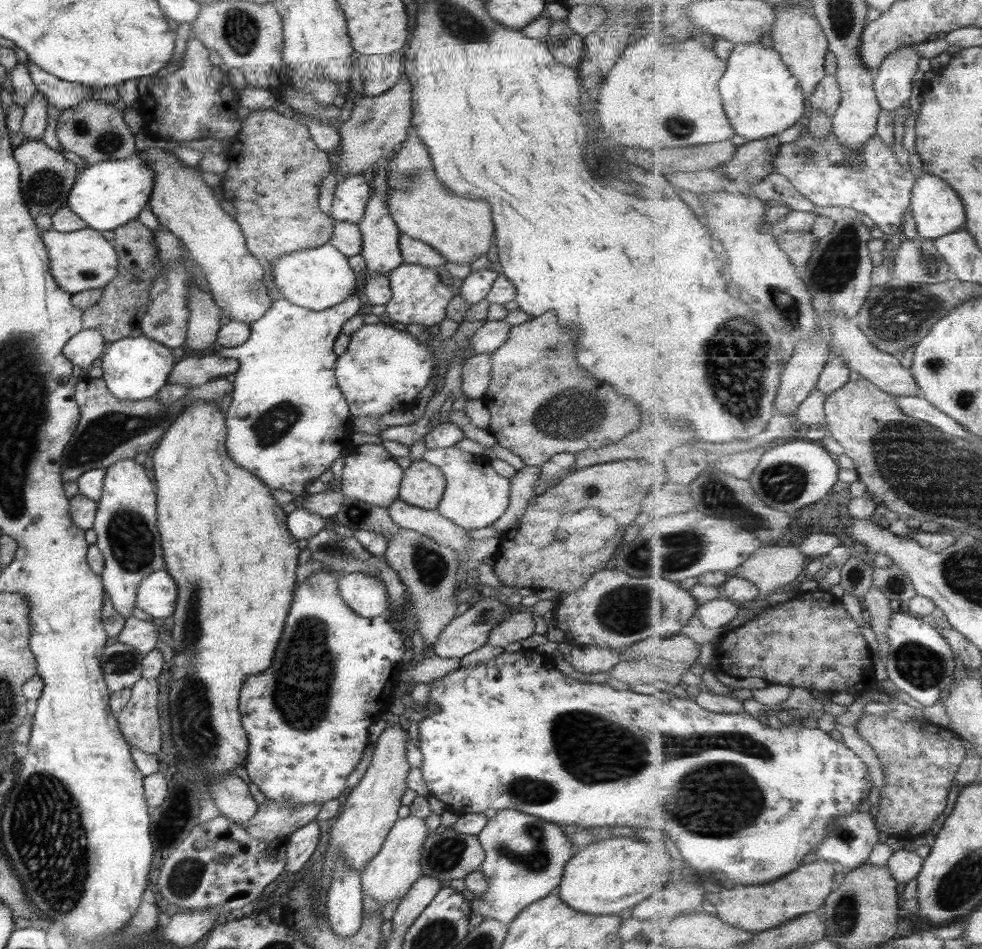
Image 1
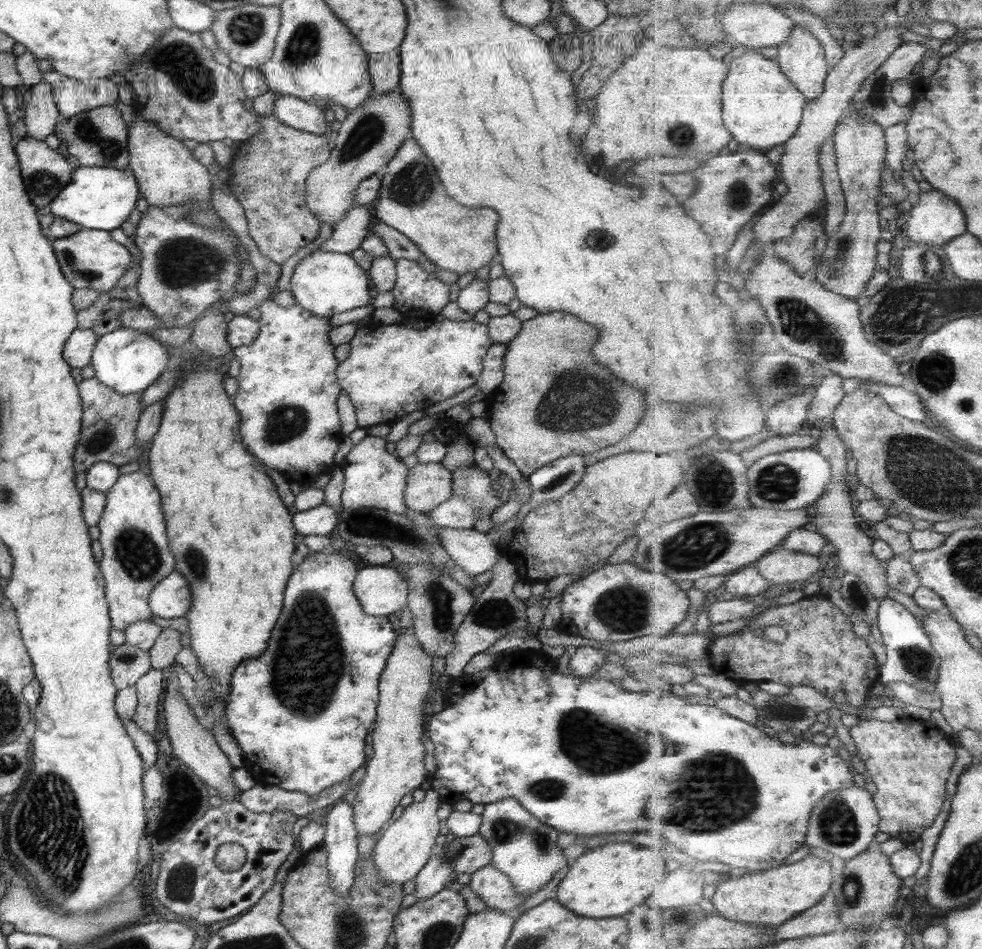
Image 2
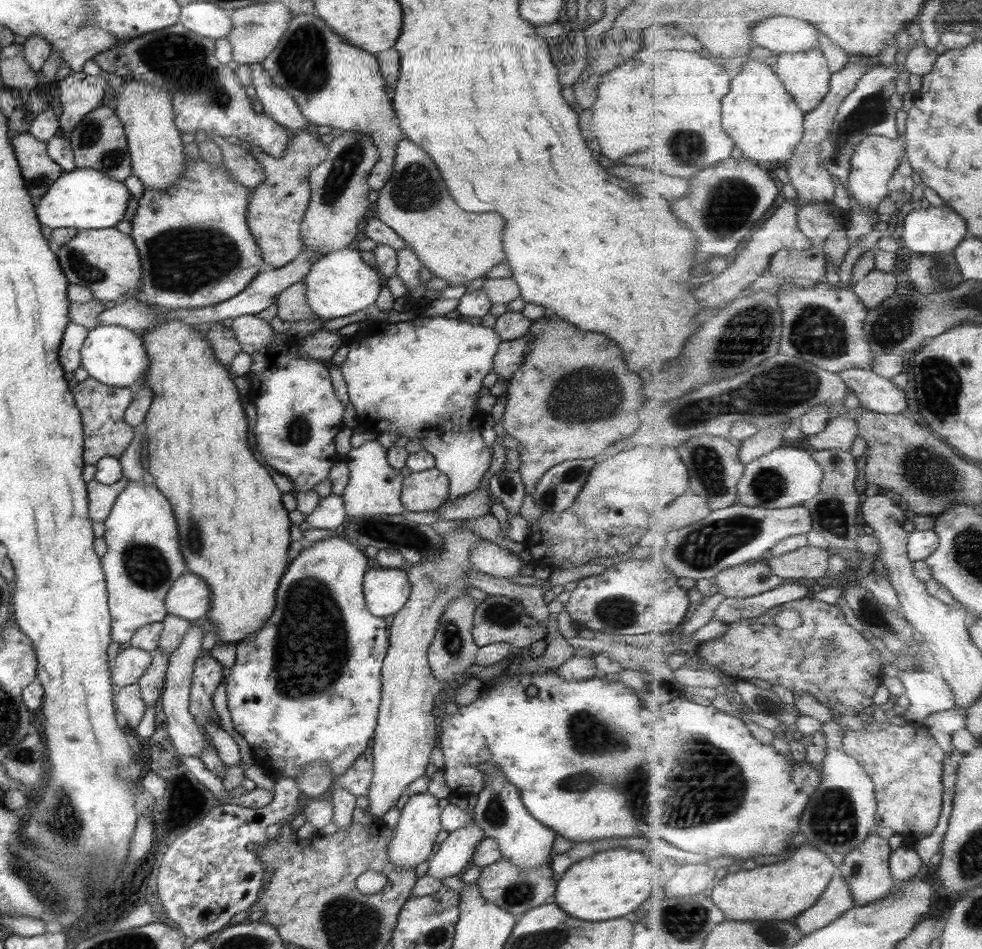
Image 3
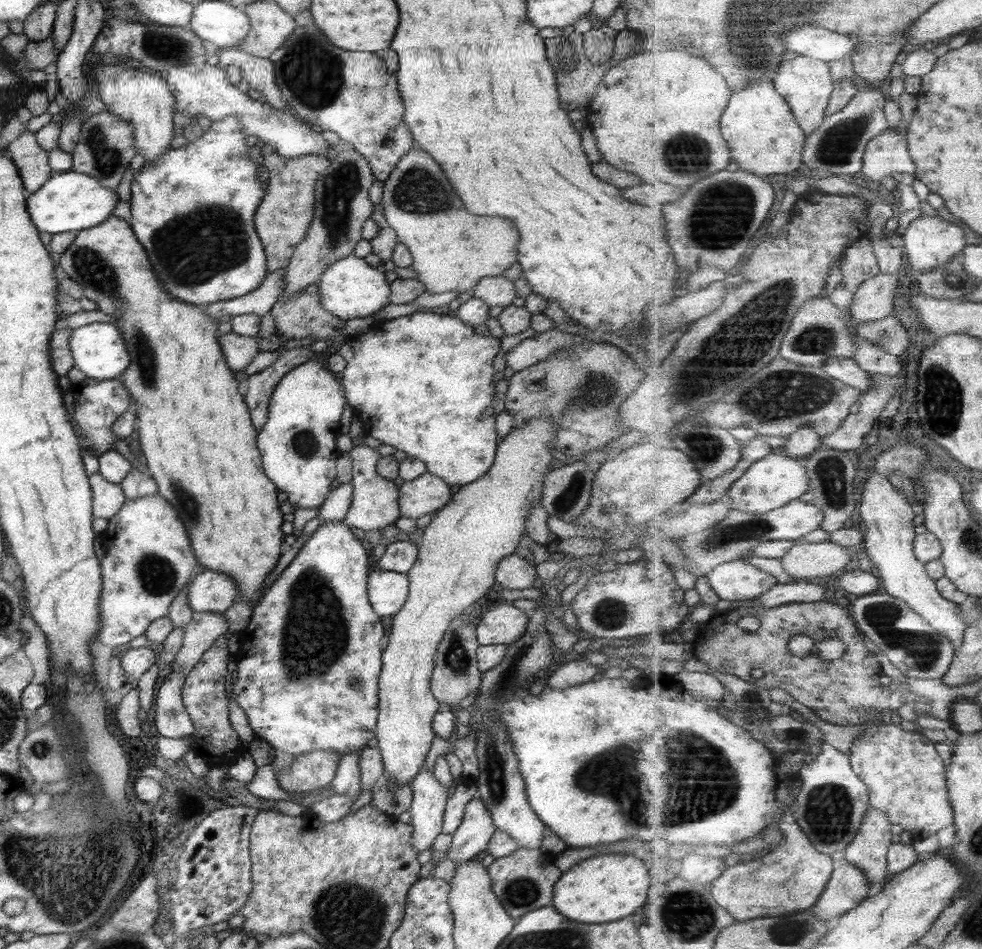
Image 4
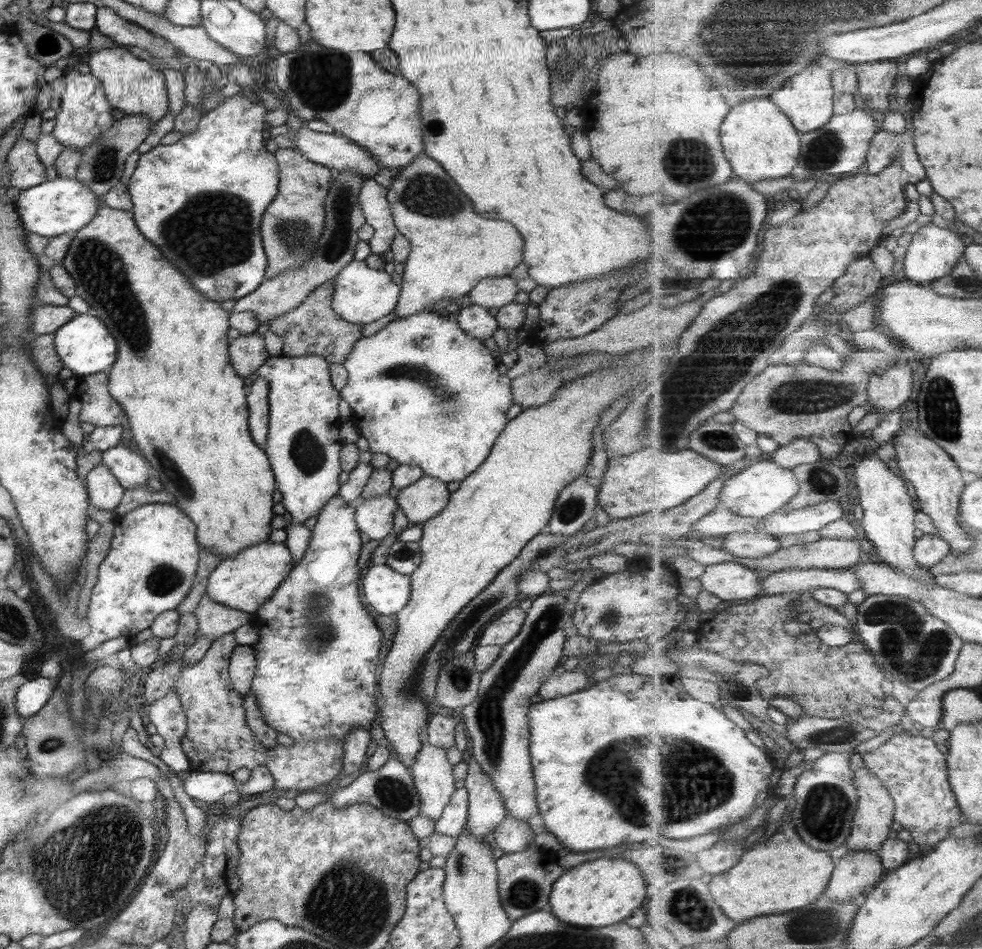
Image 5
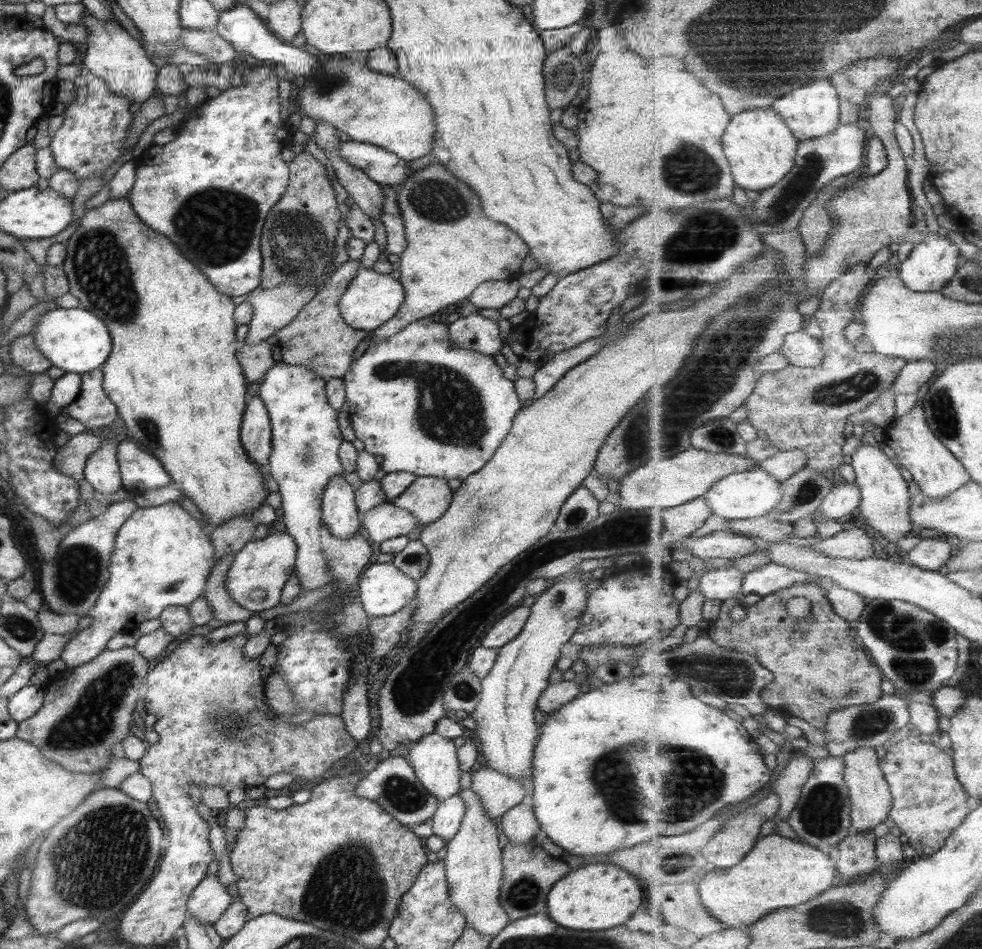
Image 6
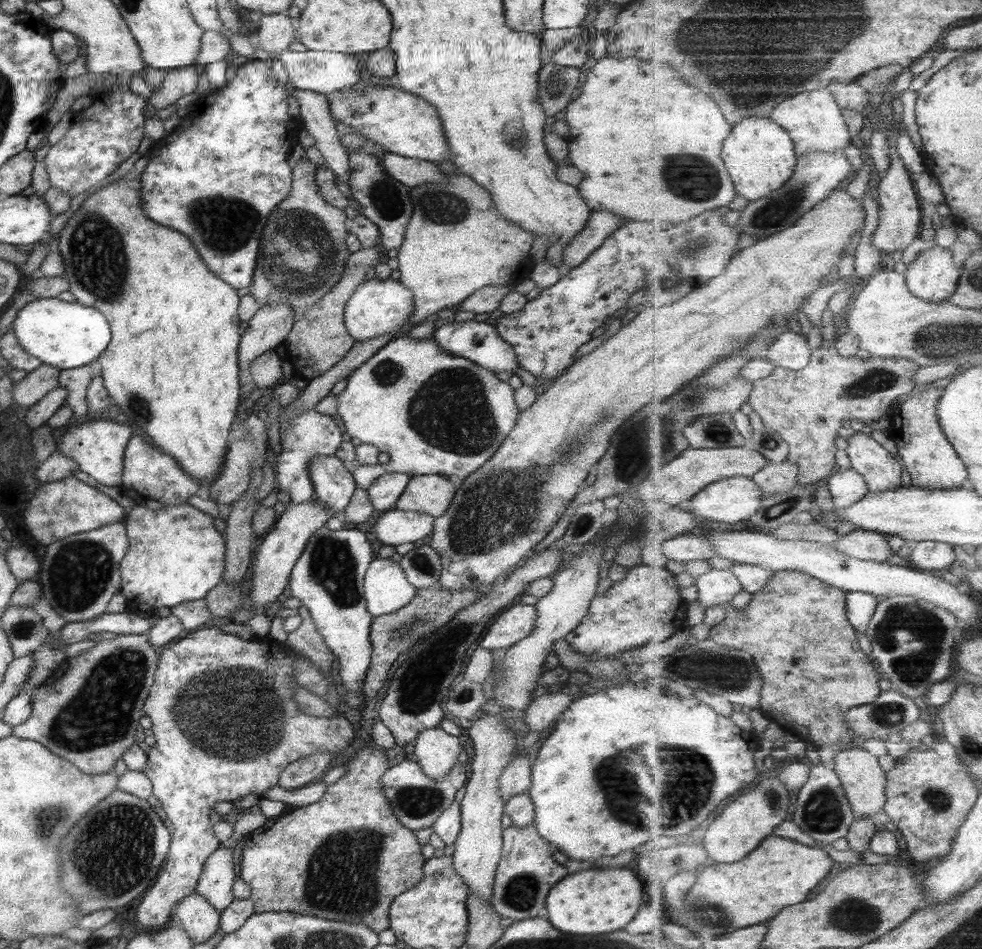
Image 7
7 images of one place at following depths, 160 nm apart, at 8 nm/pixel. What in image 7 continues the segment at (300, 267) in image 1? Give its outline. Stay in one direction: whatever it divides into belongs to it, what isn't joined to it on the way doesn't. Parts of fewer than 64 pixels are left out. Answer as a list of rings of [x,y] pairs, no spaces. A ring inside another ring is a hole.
[[[376,278],[364,280],[346,300],[343,313],[346,331],[354,343],[369,340],[388,332],[398,332],[410,319],[414,309],[413,303],[412,292],[398,280]]]

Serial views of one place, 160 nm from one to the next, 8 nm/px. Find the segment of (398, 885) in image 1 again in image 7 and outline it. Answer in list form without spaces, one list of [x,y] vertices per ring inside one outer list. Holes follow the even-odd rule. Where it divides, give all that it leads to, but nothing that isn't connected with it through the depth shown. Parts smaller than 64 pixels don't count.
[[[439,727],[419,731],[412,743],[415,762],[426,777],[438,779],[457,762],[460,751],[457,743],[456,736]]]

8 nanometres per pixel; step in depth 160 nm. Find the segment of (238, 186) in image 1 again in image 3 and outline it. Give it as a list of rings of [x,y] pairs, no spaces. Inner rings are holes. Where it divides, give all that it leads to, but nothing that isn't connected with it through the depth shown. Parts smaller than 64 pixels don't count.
[[[301,130],[291,132],[291,139],[287,144],[283,156],[277,158],[263,153],[257,146],[247,146],[257,164],[261,166],[263,181],[255,188],[248,189],[246,223],[249,234],[261,251],[263,262],[273,269],[289,264],[304,249],[300,224],[310,199],[307,177],[313,168],[327,160],[328,155],[327,146],[324,146],[319,138]]]

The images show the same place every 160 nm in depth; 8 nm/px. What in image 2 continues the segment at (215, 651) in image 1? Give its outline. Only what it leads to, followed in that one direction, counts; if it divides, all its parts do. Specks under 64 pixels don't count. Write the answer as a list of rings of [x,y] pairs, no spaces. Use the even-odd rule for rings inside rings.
[[[189,351],[188,353],[182,353],[183,358],[186,358],[184,366],[185,374],[181,376],[181,380],[177,382],[168,393],[167,396],[162,400],[162,411],[161,418],[159,421],[159,427],[157,432],[154,434],[154,438],[151,439],[151,447],[149,448],[148,463],[149,463],[149,474],[154,487],[161,494],[161,510],[162,514],[165,514],[166,522],[166,535],[169,538],[169,550],[173,552],[175,559],[175,568],[185,581],[187,581],[187,588],[189,588],[189,611],[185,613],[185,619],[188,621],[188,631],[183,634],[184,645],[191,650],[197,662],[200,666],[200,670],[206,678],[213,681],[213,700],[204,702],[201,699],[201,704],[205,707],[205,710],[211,714],[210,706],[215,700],[221,700],[226,705],[226,698],[229,692],[229,677],[231,671],[237,664],[241,663],[241,660],[245,658],[257,658],[261,656],[261,652],[265,650],[267,640],[275,622],[277,622],[277,616],[281,612],[281,606],[283,606],[283,592],[285,590],[285,584],[291,571],[294,569],[289,560],[289,556],[293,554],[296,543],[295,540],[296,530],[294,528],[292,515],[287,511],[287,507],[281,504],[279,496],[277,496],[277,490],[273,486],[273,482],[267,478],[267,474],[263,472],[261,464],[255,462],[253,456],[249,456],[249,452],[245,452],[245,446],[241,444],[241,435],[239,432],[240,416],[235,410],[231,398],[227,397],[225,391],[223,391],[224,377],[220,376],[216,370],[209,370],[206,366],[205,361],[201,355],[198,355],[195,351]]]

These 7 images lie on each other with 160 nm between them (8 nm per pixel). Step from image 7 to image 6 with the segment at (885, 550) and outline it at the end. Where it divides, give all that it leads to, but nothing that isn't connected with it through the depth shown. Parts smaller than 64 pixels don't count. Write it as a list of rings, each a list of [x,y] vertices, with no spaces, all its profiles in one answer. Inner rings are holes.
[[[847,528],[845,532],[838,532],[831,538],[819,538],[808,542],[815,550],[830,556],[831,559],[848,558],[863,560],[875,557],[873,540],[861,528]]]

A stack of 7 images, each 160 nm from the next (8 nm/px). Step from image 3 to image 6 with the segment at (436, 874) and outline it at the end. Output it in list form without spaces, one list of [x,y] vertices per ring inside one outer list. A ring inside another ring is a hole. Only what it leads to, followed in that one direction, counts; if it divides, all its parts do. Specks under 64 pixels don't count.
[[[489,767],[472,773],[470,788],[480,798],[483,810],[491,818],[499,818],[525,796],[519,779],[494,771]]]

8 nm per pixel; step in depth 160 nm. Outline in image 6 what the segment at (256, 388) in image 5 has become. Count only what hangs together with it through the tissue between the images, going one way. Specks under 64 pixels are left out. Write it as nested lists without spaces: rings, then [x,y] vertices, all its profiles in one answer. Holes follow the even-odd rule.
[[[251,397],[244,406],[239,426],[241,448],[248,459],[261,468],[266,469],[271,452],[270,420],[263,401],[258,397]]]

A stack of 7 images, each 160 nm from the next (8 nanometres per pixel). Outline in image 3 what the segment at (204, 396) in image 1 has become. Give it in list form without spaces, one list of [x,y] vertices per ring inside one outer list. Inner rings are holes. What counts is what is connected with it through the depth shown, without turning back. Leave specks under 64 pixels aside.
[[[93,378],[79,382],[71,391],[75,408],[79,411],[84,434],[82,461],[84,465],[94,465],[104,456],[118,459],[134,439],[134,429],[123,422],[124,410],[129,406],[134,393],[125,388],[100,384]]]

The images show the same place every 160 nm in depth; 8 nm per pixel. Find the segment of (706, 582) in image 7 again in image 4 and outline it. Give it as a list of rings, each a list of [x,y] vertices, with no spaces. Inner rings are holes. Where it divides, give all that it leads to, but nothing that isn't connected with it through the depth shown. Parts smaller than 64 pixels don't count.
[[[739,558],[721,563],[709,573],[708,578],[720,599],[732,602],[757,600],[777,584],[775,576]]]

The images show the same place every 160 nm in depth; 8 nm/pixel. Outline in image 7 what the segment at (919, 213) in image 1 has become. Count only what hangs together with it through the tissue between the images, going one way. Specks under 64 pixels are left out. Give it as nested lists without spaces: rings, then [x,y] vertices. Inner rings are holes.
[[[933,246],[907,266],[910,291],[929,302],[943,302],[955,294],[962,269],[954,261],[952,249]]]

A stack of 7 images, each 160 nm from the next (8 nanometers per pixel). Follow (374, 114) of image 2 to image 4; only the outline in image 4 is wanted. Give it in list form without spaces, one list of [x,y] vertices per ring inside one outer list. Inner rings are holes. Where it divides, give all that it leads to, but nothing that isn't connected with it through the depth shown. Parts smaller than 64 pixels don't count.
[[[343,145],[337,148],[330,166],[317,178],[314,184],[314,213],[305,239],[299,242],[284,268],[282,293],[278,299],[295,296],[310,284],[317,283],[322,272],[333,264],[352,254],[360,238],[363,223],[370,218],[373,207],[367,196],[367,189],[374,182],[369,164],[353,149]]]

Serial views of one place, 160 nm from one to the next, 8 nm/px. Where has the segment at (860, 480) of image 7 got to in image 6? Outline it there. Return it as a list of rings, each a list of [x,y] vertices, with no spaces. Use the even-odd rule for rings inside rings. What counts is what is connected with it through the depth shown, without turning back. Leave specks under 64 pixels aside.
[[[843,481],[833,487],[814,516],[825,515],[839,521],[859,510],[861,503],[862,494],[859,485],[856,482]]]

